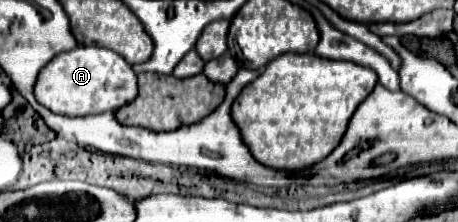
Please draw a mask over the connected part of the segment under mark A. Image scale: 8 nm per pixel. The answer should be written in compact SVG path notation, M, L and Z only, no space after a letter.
M77 46L53 58L39 74L35 84L35 98L45 108L65 116L101 114L119 110L137 98L137 74L117 52L97 46Z

